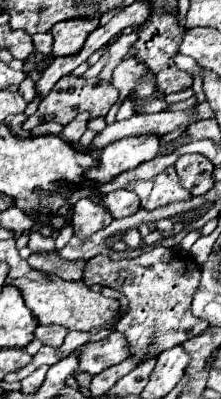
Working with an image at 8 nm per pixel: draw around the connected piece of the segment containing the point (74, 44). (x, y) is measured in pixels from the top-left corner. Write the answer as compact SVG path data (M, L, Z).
M99 18L91 20L63 20L51 28L55 38L53 56L71 56L77 54L85 42L85 38L99 26Z

